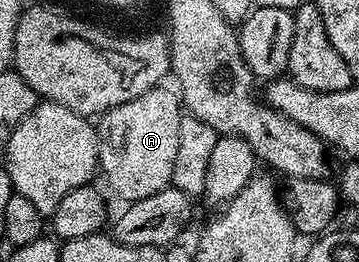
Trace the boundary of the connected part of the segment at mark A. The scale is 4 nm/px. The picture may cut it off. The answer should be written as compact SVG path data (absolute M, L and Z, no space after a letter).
M160 85L141 93L125 105L117 105L98 116L99 171L123 201L153 197L171 183L177 158L178 123L181 100L167 85Z

